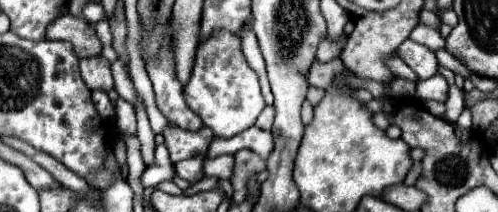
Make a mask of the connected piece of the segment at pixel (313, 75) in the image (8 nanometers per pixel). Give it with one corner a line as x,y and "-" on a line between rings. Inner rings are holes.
314,61
310,73
308,73
308,83
314,87
322,87
326,89
332,83
332,77
336,73
340,73
342,63
340,61
330,61
330,63
318,63

